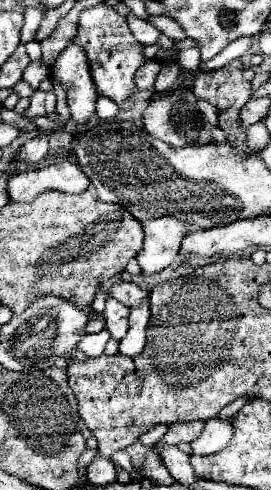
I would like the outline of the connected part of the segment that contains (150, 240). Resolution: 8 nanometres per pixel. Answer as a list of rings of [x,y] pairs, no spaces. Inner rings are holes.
[[[159,216],[147,220],[143,224],[143,250],[137,256],[141,270],[153,274],[171,266],[179,258],[181,240],[187,236],[189,226],[191,224],[187,222],[175,220],[175,216]]]

